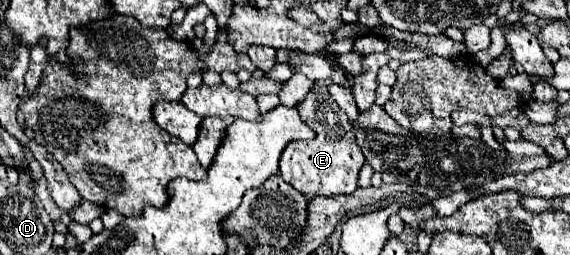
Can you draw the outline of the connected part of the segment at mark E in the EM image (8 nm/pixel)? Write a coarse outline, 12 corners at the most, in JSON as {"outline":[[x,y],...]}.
{"outline":[[316,80],[296,104],[316,132],[290,142],[280,176],[308,198],[352,194],[364,154]]}

